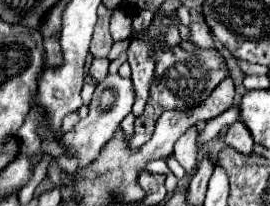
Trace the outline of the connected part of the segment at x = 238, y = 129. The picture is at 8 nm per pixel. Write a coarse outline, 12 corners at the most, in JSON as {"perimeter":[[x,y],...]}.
{"perimeter":[[241,121],[227,129],[225,143],[239,153],[253,151],[251,133]]}

